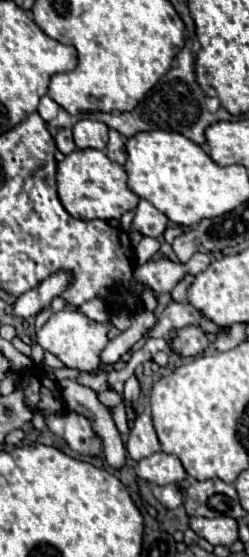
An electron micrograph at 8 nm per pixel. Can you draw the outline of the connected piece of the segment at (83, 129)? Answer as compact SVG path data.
M79 120L73 126L73 140L75 146L85 150L85 148L95 148L105 152L107 146L107 126L97 120Z

